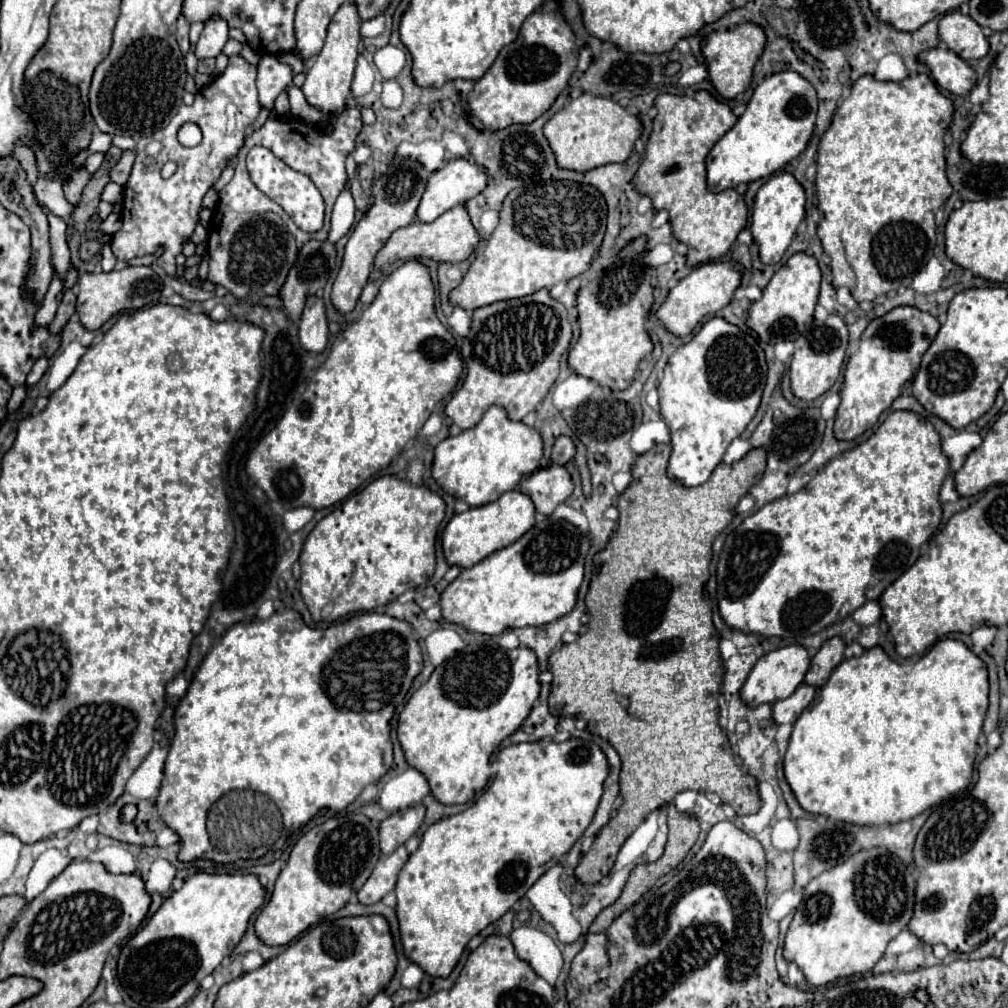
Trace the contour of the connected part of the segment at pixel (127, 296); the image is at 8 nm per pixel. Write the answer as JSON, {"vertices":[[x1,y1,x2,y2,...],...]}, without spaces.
{"vertices":[[123,267,109,273,83,273,79,275,77,315,85,329,99,329,111,315,125,309,141,309,155,305,161,297,161,277,151,267]]}

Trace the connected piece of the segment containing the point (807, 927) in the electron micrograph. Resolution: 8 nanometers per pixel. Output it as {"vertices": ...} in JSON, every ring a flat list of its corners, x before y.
{"vertices":[[875,847,849,857,849,861,821,873,803,891,803,901,795,911,783,945,783,957,795,963,809,985,827,985,839,977,849,977,873,969,881,959,887,943,907,927,913,917,915,877,903,865,903,861,887,849]]}

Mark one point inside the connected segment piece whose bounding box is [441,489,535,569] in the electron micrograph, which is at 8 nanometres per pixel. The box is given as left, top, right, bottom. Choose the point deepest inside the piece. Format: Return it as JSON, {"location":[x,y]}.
{"location":[469,537]}

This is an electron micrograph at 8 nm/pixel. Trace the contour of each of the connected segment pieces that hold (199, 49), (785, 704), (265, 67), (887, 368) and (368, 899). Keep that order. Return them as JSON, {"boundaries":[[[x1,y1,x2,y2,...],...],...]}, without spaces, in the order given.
{"boundaries":[[[225,19,207,21,205,29,197,41,195,55,197,57,217,57,227,43,227,31,229,31,229,27,227,27]],[[805,683,799,685,797,691,795,691,791,697,773,703,773,707,771,707,771,711,773,711,773,721,775,721,777,725,793,723,793,721,801,715,801,711,813,701,813,695,815,695,815,689,813,689,813,687,809,687,809,685,805,685]],[[263,55,257,63,257,89,259,89,259,105,263,109,271,109,277,95,291,85,291,67,277,61,275,55]],[[897,307,867,325,859,349,849,357,845,367,843,387,839,391,841,403,833,427,835,439,853,441,877,423,879,415,901,395,899,389,917,373,921,357,929,349,939,327,933,315,913,307]],[[403,845,395,853,381,857,379,863,375,865,373,873,365,881,365,885,357,891,359,903,373,905,373,903,381,901,389,891,393,891,395,883,397,883,397,875,401,871,401,867,405,865,407,857,409,857,409,853]]]}

